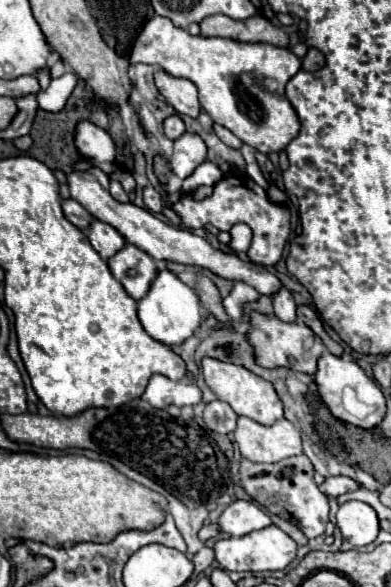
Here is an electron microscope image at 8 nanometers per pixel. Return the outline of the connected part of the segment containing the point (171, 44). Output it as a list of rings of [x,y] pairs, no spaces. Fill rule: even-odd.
[[[153,17],[139,33],[133,45],[131,63],[157,65],[175,77],[185,77],[193,81],[199,89],[199,103],[209,113],[209,117],[215,123],[227,127],[243,143],[249,143],[261,153],[273,153],[273,151],[279,153],[289,145],[291,139],[299,135],[301,129],[299,117],[291,107],[289,99],[285,97],[287,81],[301,69],[301,59],[291,49],[269,43],[241,43],[225,37],[203,37],[203,35],[193,37],[189,31],[175,27],[167,17]]]

